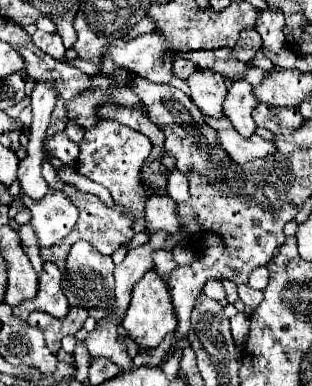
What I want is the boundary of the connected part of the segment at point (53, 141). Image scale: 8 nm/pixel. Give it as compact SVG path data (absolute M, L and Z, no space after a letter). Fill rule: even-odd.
M61 132L61 134L55 134L55 136L47 138L45 152L51 158L59 158L61 162L75 162L77 156L79 156L79 144L71 142L67 138L67 134Z

